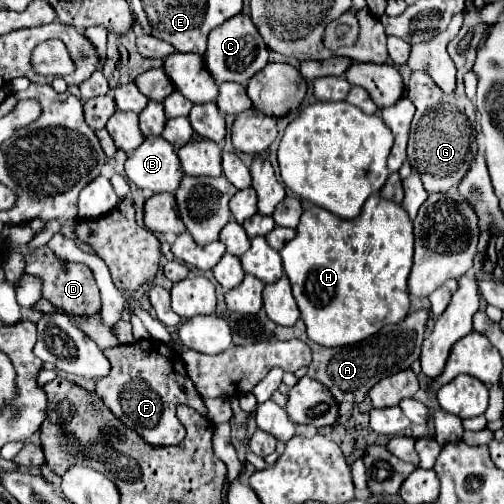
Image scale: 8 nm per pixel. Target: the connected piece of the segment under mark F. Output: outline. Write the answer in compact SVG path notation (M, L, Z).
M155 339L135 341L131 345L117 345L103 351L111 363L107 377L97 381L95 393L107 403L107 407L131 429L143 435L151 445L179 445L185 437L185 427L175 415L175 407L185 403L207 415L205 403L189 379L183 359L169 345Z

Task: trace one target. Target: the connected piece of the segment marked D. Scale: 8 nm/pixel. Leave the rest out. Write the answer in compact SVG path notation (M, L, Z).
M11 245L7 249L17 249L25 255L25 273L39 275L43 279L43 297L57 305L59 309L73 313L73 315L95 315L101 309L101 299L99 299L99 289L93 279L93 273L87 265L83 263L65 263L59 261L47 247L41 247L37 251L29 251L25 245Z

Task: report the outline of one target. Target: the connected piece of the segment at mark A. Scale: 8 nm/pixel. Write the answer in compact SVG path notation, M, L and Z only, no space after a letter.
M419 309L415 313L409 313L401 323L397 325L387 325L379 333L367 337L365 341L359 341L355 345L345 345L345 347L321 347L315 343L315 355L309 365L307 375L311 379L317 379L323 383L327 389L331 389L333 397L349 403L359 403L365 399L369 389L385 379L387 375L399 373L407 369L415 359L419 359L421 353L421 343L425 339L425 325L429 321L431 311Z

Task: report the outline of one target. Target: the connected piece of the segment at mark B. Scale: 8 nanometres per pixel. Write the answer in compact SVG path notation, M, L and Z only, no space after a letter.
M147 137L125 161L125 173L139 189L174 193L183 179L177 151L161 137Z

